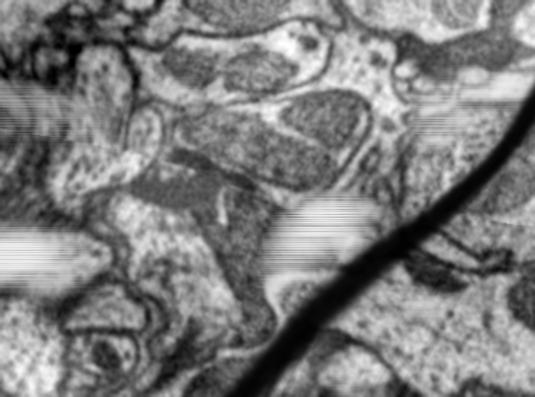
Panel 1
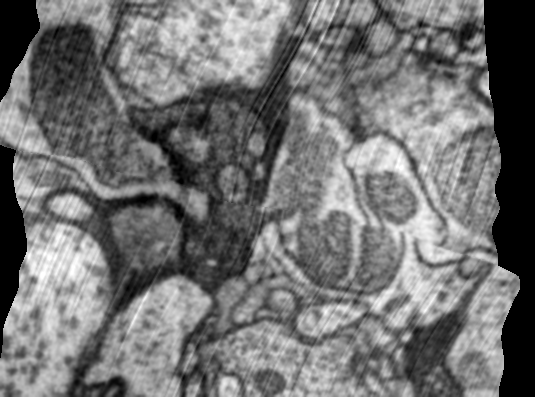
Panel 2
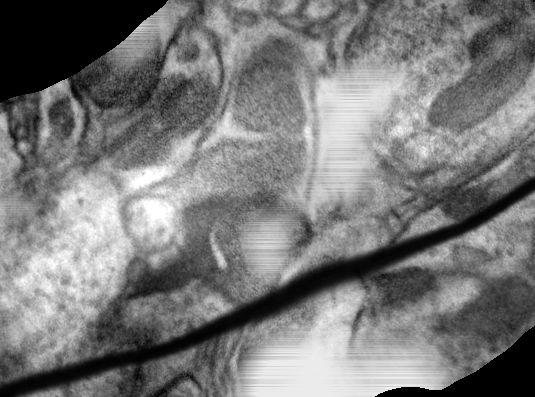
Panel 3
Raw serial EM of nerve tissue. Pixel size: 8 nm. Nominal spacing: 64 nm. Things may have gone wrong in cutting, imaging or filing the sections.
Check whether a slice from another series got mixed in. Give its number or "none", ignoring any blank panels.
none

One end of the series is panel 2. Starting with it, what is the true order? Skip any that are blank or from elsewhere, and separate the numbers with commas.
2, 1, 3

